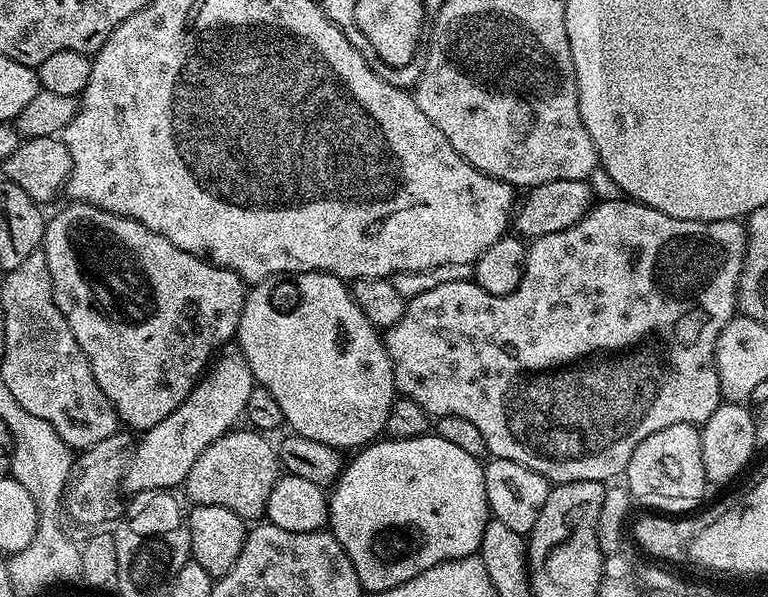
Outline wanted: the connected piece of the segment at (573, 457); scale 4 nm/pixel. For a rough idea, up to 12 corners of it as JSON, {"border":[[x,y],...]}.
{"border":[[593,203],[505,296],[411,297],[394,382],[612,482],[722,402],[740,220]]}

